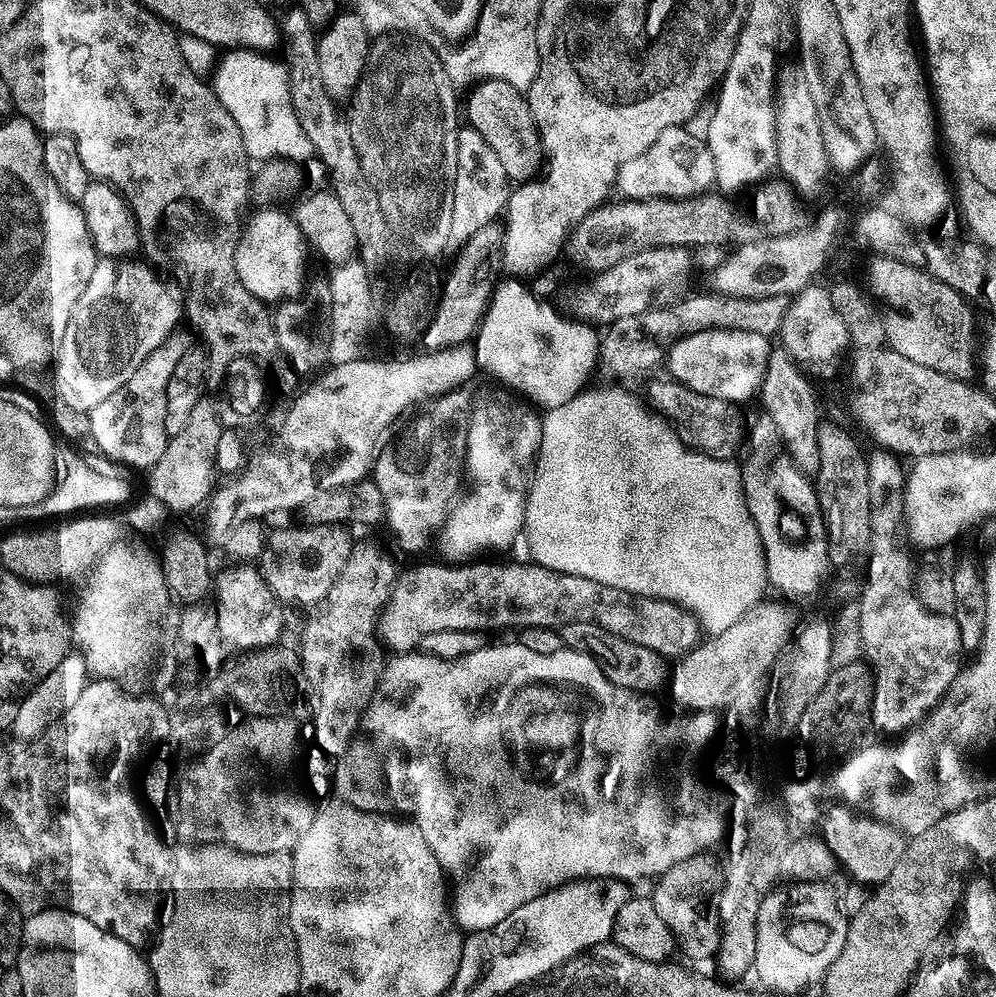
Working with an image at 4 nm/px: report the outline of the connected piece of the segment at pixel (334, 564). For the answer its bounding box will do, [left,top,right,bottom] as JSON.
[258,523,354,606]

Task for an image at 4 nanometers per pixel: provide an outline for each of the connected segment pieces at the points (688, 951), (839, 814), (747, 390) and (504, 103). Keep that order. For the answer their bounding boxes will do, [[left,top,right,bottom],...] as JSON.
[[650,851,724,960],[822,805,907,886],[667,330,769,406],[467,78,542,182]]

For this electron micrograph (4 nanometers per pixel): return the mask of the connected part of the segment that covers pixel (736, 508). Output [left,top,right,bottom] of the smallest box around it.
[523,387,770,633]

